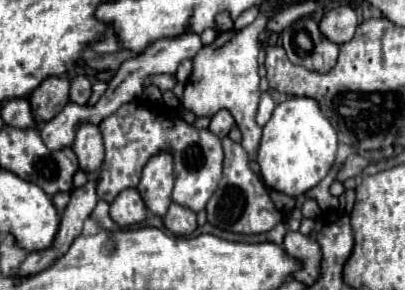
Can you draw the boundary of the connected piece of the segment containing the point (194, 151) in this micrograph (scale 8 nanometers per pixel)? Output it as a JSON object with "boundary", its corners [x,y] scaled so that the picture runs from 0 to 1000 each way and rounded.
{"boundary":[[[353,352],[304,359],[284,393],[259,407],[244,441],[259,483],[259,552],[240,614],[240,676],[249,690],[279,697],[279,683],[309,648],[338,648],[358,559],[407,510],[432,545],[427,697],[442,697],[447,710],[491,731],[506,717],[511,690],[536,655],[536,634],[546,621],[551,510],[541,469],[521,462],[516,441],[481,441],[452,414],[412,407],[393,386],[368,379]]]}

